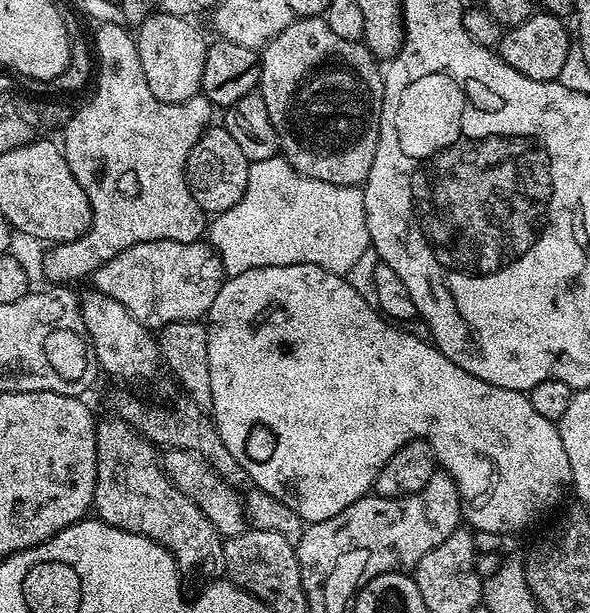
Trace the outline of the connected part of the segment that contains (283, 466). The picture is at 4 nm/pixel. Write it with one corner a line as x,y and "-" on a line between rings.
288,264
285,268
259,268
257,270
249,270
248,272
240,272
237,276
230,276
223,281
222,287
216,292
216,300
212,304
210,313
205,319
204,325
208,332
208,372
212,372
212,421
214,427
218,429
220,440
224,440
224,448
228,448
228,452
232,452
232,456
240,464
240,468
244,468
247,479
257,489
268,492
276,500
280,500
284,504
288,504
288,508
292,508
304,520
310,522
319,522
320,520
328,520
332,516
336,516
336,512
340,512
344,508
348,508
348,504
356,504
356,500
367,497
374,489
374,481
376,476
384,464
388,464
388,460
392,460
392,456
398,451
398,448
406,443
406,441
416,442
424,441
432,448
432,452
436,456
436,462
445,473
456,484
458,493
462,495
462,509
465,514
465,525
474,527
484,532
496,532
503,536
514,534
517,530
522,530
525,526
530,526
537,520
541,514
546,514
562,497
572,490
574,477
572,476
572,464
568,464
568,452
564,452
564,440
560,440
560,432
555,422
552,420
544,420
544,416
540,416
530,404
530,399
521,390
496,390
492,384
487,382
479,382
476,376
462,373
459,366
454,366
452,360
444,357
437,348
432,348
429,341
417,342
418,338
412,334
398,334
399,327
394,324
386,324
390,326
382,326
384,318
381,313
372,305
362,294
350,294
350,290
346,286
342,286
343,279
327,270
320,270
316,264

